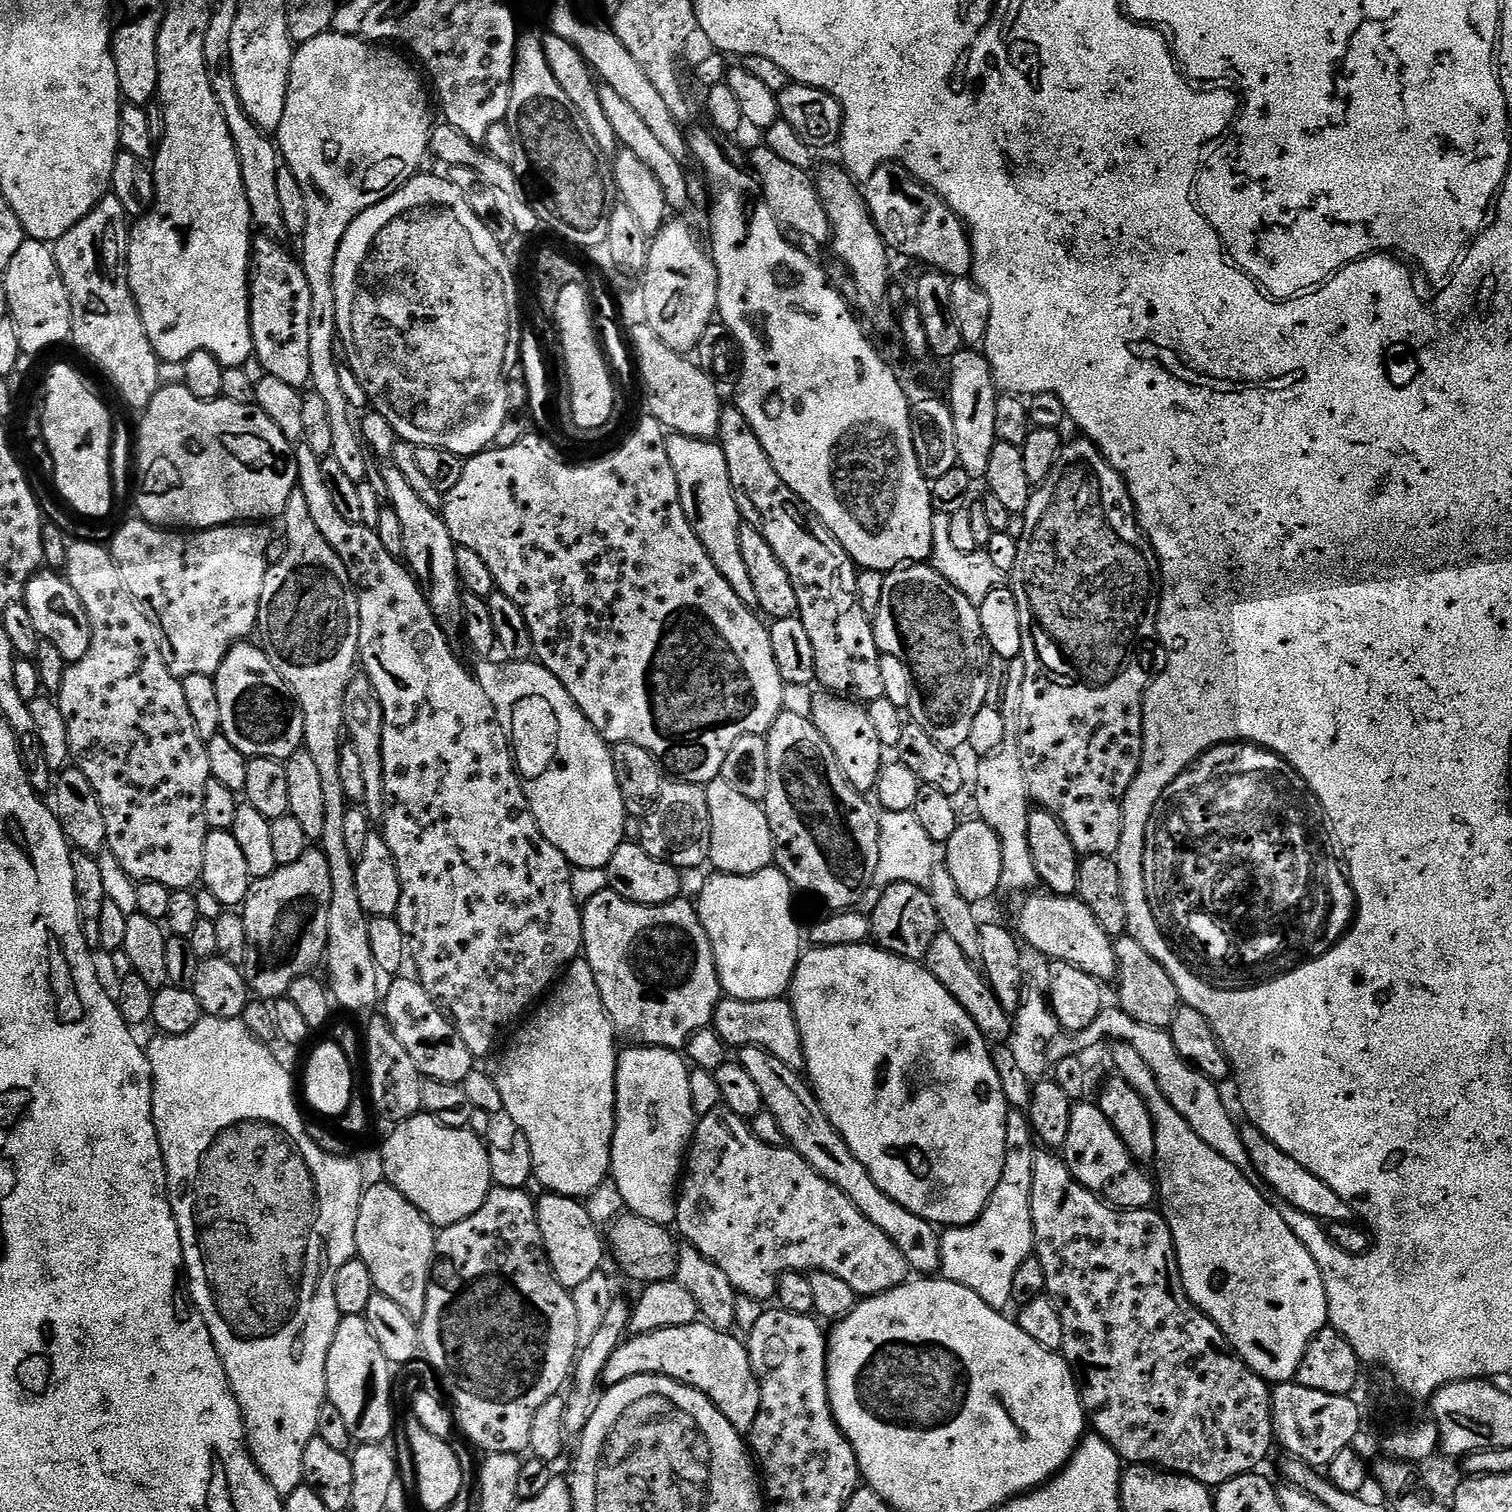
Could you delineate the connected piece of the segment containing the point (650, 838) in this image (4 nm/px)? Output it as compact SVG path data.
M679 778L669 779L662 786L656 805L643 817L638 843L650 858L658 858L670 866L687 870L709 863L710 802L706 802L706 787Z

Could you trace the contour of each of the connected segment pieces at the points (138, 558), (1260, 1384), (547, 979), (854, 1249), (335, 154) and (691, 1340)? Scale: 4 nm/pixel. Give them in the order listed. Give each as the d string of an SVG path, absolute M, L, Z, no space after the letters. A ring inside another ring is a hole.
M133 518L117 530L116 537L110 543L110 551L116 559L116 565L122 570L122 578L130 594L154 617L170 649L168 669L174 675L181 678L190 674L215 677L228 651L235 644L247 641L251 632L253 635L257 631L262 582L269 570L266 548L270 532L264 528L267 527L260 522L237 522L185 534L180 530L165 530L146 520Z
M1040 1150L1040 1151L1037 1151L1037 1153L1036 1153L1036 1157L1035 1157L1035 1158L1034 1158L1034 1182L1033 1182L1033 1183L1032 1183L1032 1197L1031 1197L1031 1198L1030 1198L1030 1210L1031 1210L1031 1211L1032 1211L1032 1221L1033 1221L1033 1222L1034 1222L1034 1238L1035 1238L1035 1239L1036 1239L1036 1247L1035 1247L1035 1249L1034 1249L1034 1256L1035 1256L1035 1259L1037 1259L1037 1260L1040 1260L1040 1261L1041 1261L1041 1262L1042 1262L1042 1270L1043 1270L1043 1271L1044 1271L1044 1272L1045 1272L1045 1274L1046 1274L1046 1292L1047 1292L1047 1295L1048 1295L1048 1296L1049 1296L1049 1297L1051 1297L1051 1299L1053 1299L1053 1300L1055 1300L1055 1301L1057 1301L1057 1302L1059 1302L1059 1303L1060 1303L1060 1304L1061 1304L1061 1305L1062 1305L1062 1307L1061 1307L1061 1308L1060 1308L1060 1317L1061 1317L1061 1318L1062 1318L1062 1334L1063 1334L1063 1335L1064 1335L1064 1346L1063 1346L1063 1349L1062 1349L1062 1355L1063 1355L1063 1357L1064 1357L1064 1359L1065 1359L1065 1360L1067 1360L1067 1361L1068 1361L1068 1363L1069 1363L1069 1364L1071 1364L1071 1365L1072 1365L1072 1367L1073 1367L1073 1369L1074 1369L1074 1371L1075 1371L1075 1373L1076 1373L1076 1375L1077 1375L1077 1377L1078 1377L1078 1383L1079 1383L1079 1385L1080 1385L1080 1400L1081 1400L1081 1402L1082 1402L1082 1403L1083 1403L1083 1404L1084 1404L1084 1410L1085 1410L1085 1413L1087 1413L1087 1415L1088 1415L1088 1416L1089 1416L1089 1417L1090 1417L1090 1424L1091 1424L1091 1427L1092 1427L1092 1424L1093 1424L1093 1426L1094 1426L1094 1427L1096 1427L1096 1428L1093 1428L1093 1429L1094 1429L1094 1432L1095 1432L1095 1435L1098 1435L1098 1436L1100 1436L1100 1437L1102 1437L1102 1438L1103 1438L1103 1439L1104 1439L1104 1440L1105 1440L1105 1441L1106 1441L1106 1442L1110 1442L1110 1446L1114 1446L1114 1450L1115 1450L1115 1451L1116 1451L1116 1453L1118 1453L1118 1454L1119 1454L1119 1456L1120 1456L1120 1459L1121 1459L1121 1461L1124 1461L1124 1462L1127 1462L1127 1463L1128 1463L1128 1464L1129 1464L1129 1465L1132 1465L1132 1466L1155 1466L1155 1467L1157 1467L1157 1468L1159 1468L1159 1469L1161 1469L1161 1470L1163 1470L1163 1471L1165 1471L1165 1472L1175 1472L1175 1473L1176 1473L1176 1475L1178 1475L1178 1476L1189 1476L1189 1477L1190 1477L1190 1478L1194 1478L1194 1479L1195 1479L1195 1480L1196 1480L1196 1481L1198 1481L1198 1482L1199 1482L1199 1484L1207 1484L1207 1485L1209 1485L1209 1486L1219 1486L1219 1485L1221 1485L1221 1484L1225 1484L1225 1483L1226 1483L1226 1482L1230 1482L1230 1478L1238 1478L1238 1477L1239 1477L1239 1476L1241 1476L1241 1475L1242 1475L1242 1474L1246 1474L1246 1473L1247 1473L1247 1472L1255 1472L1255 1471L1257 1471L1257 1469L1259 1469L1259 1468L1260 1468L1260 1467L1261 1467L1261 1466L1260 1466L1260 1465L1259 1465L1259 1464L1260 1464L1260 1463L1262 1463L1262 1462L1263 1462L1263 1460L1264 1460L1264 1459L1266 1459L1266 1458L1267 1458L1267 1456L1268 1456L1268 1451L1270 1451L1270 1450L1271 1450L1271 1448L1272 1448L1272 1444L1273 1444L1273 1448L1274 1448L1274 1429L1273 1429L1273 1427L1272 1427L1272 1388L1271 1388L1271 1387L1270 1387L1270 1384L1269 1384L1269 1381L1266 1381L1266 1380L1264 1380L1264 1379L1263 1379L1263 1378L1262 1378L1262 1377L1261 1377L1261 1376L1259 1376L1259 1375L1258 1375L1258 1373L1257 1373L1257 1372L1253 1372L1253 1371L1252 1371L1252 1369L1251 1369L1251 1368L1249 1368L1249 1367L1248 1367L1248 1365L1247 1365L1247 1364L1245 1364L1245 1363L1244 1363L1244 1361L1243 1361L1243 1360L1241 1360L1241 1359L1240 1359L1240 1357L1239 1357L1239 1356L1237 1356L1237 1355L1235 1355L1235 1354L1234 1354L1234 1352L1233 1352L1233 1349L1232 1349L1232 1348L1231 1348L1231 1347L1230 1347L1230 1345L1229 1345L1229 1343L1228 1343L1228 1341L1227 1341L1227 1340L1225 1340L1225 1339L1224 1339L1224 1331L1223 1331L1223 1330L1221 1330L1221 1329L1220 1329L1220 1328L1219 1328L1219 1327L1218 1327L1218 1325L1216 1325L1216 1323L1214 1323L1214 1322L1213 1322L1213 1321L1212 1321L1212 1320L1211 1320L1211 1318L1210 1318L1210 1317L1209 1317L1209 1316L1207 1316L1207 1315L1206 1315L1206 1313L1204 1313L1204 1312L1202 1312L1202 1311L1200 1311L1200 1309L1199 1309L1199 1308L1197 1308L1197 1307L1196 1307L1196 1305L1195 1305L1195 1304L1193 1304L1193 1302L1192 1302L1192 1300L1191 1300L1191 1299L1190 1299L1190 1298L1189 1298L1189 1297L1188 1297L1188 1295L1187 1295L1187 1294L1186 1294L1186 1290L1185 1290L1185 1289L1184 1289L1184 1283L1183 1283L1183 1282L1181 1282L1181 1280L1180 1280L1180 1267L1179 1267L1179 1266L1178 1266L1178 1262L1177 1262L1177 1261L1176 1261L1176 1247L1175 1247L1175 1246L1174 1246L1174 1242L1173 1242L1173 1241L1172 1241L1172 1235L1171 1235L1171 1234L1170 1234L1170 1226L1169 1226L1169 1225L1168 1225L1168 1224L1167 1224L1167 1223L1166 1223L1166 1221L1165 1221L1165 1220L1164 1220L1164 1217L1163 1217L1163 1215L1161 1215L1161 1213L1160 1213L1160 1212L1159 1212L1159 1211L1156 1211L1156 1212L1152 1212L1152 1211L1153 1211L1153 1209L1152 1209L1152 1208L1151 1208L1151 1207L1147 1207L1147 1208L1134 1208L1134 1209L1131 1209L1131 1210L1117 1210L1117 1209L1115 1209L1115 1208L1113 1208L1113 1207L1112 1207L1112 1205L1111 1205L1111 1204L1105 1204L1105 1203L1104 1203L1104 1201L1103 1201L1103 1200L1101 1200L1101 1199L1100 1199L1100 1197L1099 1197L1099 1196L1095 1196L1095 1195L1094 1195L1094 1193L1093 1193L1093 1192L1091 1192L1091 1191L1090 1191L1090 1190L1086 1190L1086 1189L1085 1189L1085 1188L1083 1188L1083 1186L1082 1186L1082 1185L1080 1185L1080 1184L1079 1184L1079 1183L1078 1183L1078 1182L1077 1182L1077 1180L1076 1180L1076 1179L1075 1179L1075 1178L1074 1178L1074 1177L1073 1177L1073 1176L1072 1176L1072 1175L1071 1175L1071 1174L1070 1174L1070 1170L1069 1170L1069 1169L1068 1169L1068 1167L1067 1167L1067 1166L1066 1166L1066 1162L1065 1162L1065 1161L1064 1161L1064 1158L1063 1158L1063 1155L1060 1155L1060 1154L1057 1154L1057 1153L1056 1153L1056 1152L1055 1152L1055 1151L1052 1151L1052 1150Z
M304 446L297 451L296 460L300 463L298 484L304 489L311 517L314 518L314 523L322 532L326 542L333 547L338 558L345 564L349 578L356 588L358 614L360 615L358 660L362 665L363 675L368 676L377 692L378 702L381 703L384 715L381 750L385 806L382 835L390 846L390 854L394 854L394 862L398 866L398 878L402 882L402 898L398 898L398 910L394 919L398 922L398 926L402 926L402 934L408 939L410 960L413 965L416 963L417 973L415 972L415 975L420 985L454 1021L462 1034L462 1040L466 1042L466 1046L470 1046L473 1057L488 1056L496 1044L496 1039L500 1036L500 1031L507 1024L514 1023L516 1019L519 1021L533 1006L539 1005L545 993L563 976L565 968L581 955L584 946L584 917L581 905L574 898L574 890L570 886L573 865L568 863L562 850L550 846L542 830L538 830L534 822L534 814L526 802L526 794L520 785L512 745L508 743L508 736L498 722L494 706L490 698L486 698L486 690L482 690L475 675L469 669L467 672L463 662L452 653L452 648L448 645L448 636L443 632L445 629L432 607L428 605L425 589L421 587L411 571L397 557L392 556L390 550L386 550L386 546L382 546L382 538L378 538L376 529L368 528L364 523L346 522L346 518L338 514L338 509L334 507L334 498L330 498L330 490L326 490L326 482L320 469L321 457L315 456L307 446Z
M723 1106L710 1110L710 1114L701 1116L696 1121L696 1131L692 1134L692 1142L686 1153L682 1187L678 1192L675 1227L680 1228L679 1235L681 1237L684 1235L683 1239L687 1243L693 1244L703 1256L710 1258L710 1262L714 1262L714 1266L718 1266L718 1270L722 1270L722 1274L726 1274L726 1278L730 1278L730 1282L736 1287L740 1296L749 1296L751 1300L771 1301L776 1295L776 1285L780 1277L786 1272L805 1274L829 1272L836 1278L842 1278L842 1282L847 1282L850 1290L854 1290L860 1298L889 1292L900 1284L908 1283L910 1279L910 1269L906 1258L902 1258L902 1250L898 1250L898 1246L894 1246L894 1242L890 1242L890 1238L886 1238L886 1234L882 1234L882 1230L878 1230L878 1226L874 1226L874 1222L870 1222L870 1218L866 1218L866 1214L862 1214L858 1206L854 1206L854 1202L850 1202L850 1198L842 1194L842 1190L838 1190L829 1180L819 1176L791 1146L775 1148L766 1146L766 1142L758 1142L758 1138L752 1133L749 1121L745 1117L734 1114L734 1110Z
M335 30L323 32L318 38L310 38L310 42L299 45L292 53L292 69L282 122L279 130L274 133L283 163L302 186L308 211L306 230L302 233L304 253L299 253L298 259L304 266L306 282L310 282L312 295L310 384L315 392L322 394L326 408L330 410L330 430L334 437L331 459L341 463L345 473L357 482L367 477L364 475L368 472L370 452L357 421L352 421L352 408L348 405L344 380L340 377L340 364L336 361L338 298L334 294L334 262L338 258L338 246L342 246L342 238L346 230L350 230L350 222L354 222L358 214L362 214L379 200L397 192L407 180L411 180L423 169L420 167L423 166L424 159L429 159L430 156L434 127L433 101L430 99L425 77L419 71L416 73L406 61L399 60L388 52L379 52L376 48L379 47L361 37L346 36Z
M703 1322L629 1335L610 1354L600 1383L610 1389L626 1378L639 1376L665 1376L679 1384L689 1384L707 1396L741 1434L751 1433L760 1413L760 1378L750 1360L747 1343L732 1332L723 1332Z

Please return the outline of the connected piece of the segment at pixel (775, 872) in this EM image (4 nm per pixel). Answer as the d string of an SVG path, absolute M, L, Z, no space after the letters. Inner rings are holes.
M769 866L749 876L735 876L729 872L712 874L700 888L700 900L695 901L696 912L710 938L716 969L725 997L733 1000L778 1000L792 987L792 976L802 955L800 928L792 913L792 883L782 869Z

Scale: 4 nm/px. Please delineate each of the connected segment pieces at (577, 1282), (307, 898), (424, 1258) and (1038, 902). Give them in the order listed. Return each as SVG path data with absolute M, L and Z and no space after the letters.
M544 1194L544 1197L536 1200L536 1213L548 1261L564 1288L571 1290L582 1286L582 1282L586 1282L590 1274L601 1271L603 1264L600 1263L604 1256L606 1260L606 1240L579 1199Z
M309 847L308 851L302 854L302 858L298 858L298 862L279 865L276 871L266 878L252 881L252 888L242 905L242 917L249 945L264 963L256 973L248 976L248 986L253 997L265 1002L275 1002L287 997L290 986L294 986L298 978L313 975L317 971L316 967L325 963L329 913L330 862L319 847Z
M387 1182L379 1183L369 1183L364 1190L364 1197L358 1212L356 1255L359 1260L366 1262L376 1283L377 1293L398 1302L398 1306L402 1306L402 1310L406 1310L408 1316L419 1318L428 1308L428 1286L434 1280L438 1232L433 1224L397 1188Z
M1029 895L1029 900L1016 912L1016 936L1027 947L1041 951L1052 960L1069 963L1098 981L1115 981L1118 976L1116 946L1113 937L1100 925L1098 918L1090 914L1090 906L1071 896L1034 895Z

